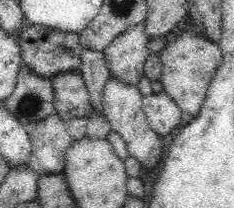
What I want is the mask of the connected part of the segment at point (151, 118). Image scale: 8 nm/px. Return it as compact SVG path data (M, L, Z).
M165 90L145 96L142 109L149 125L161 138L171 133L181 121L179 104Z

